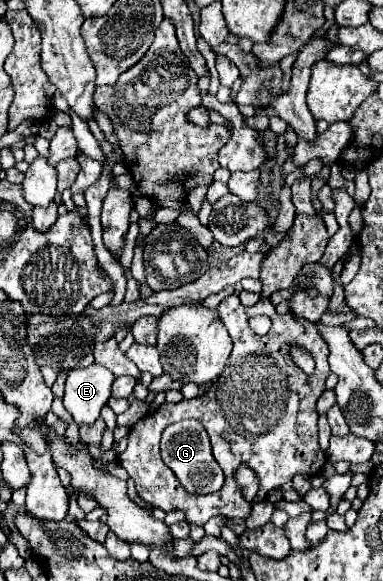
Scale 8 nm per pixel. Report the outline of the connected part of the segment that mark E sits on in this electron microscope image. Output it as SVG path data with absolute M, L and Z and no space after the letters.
M100 364L70 370L64 384L64 408L78 424L96 422L110 398L112 382L112 372Z

